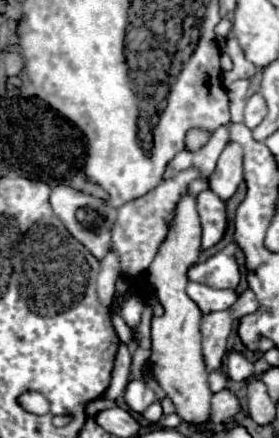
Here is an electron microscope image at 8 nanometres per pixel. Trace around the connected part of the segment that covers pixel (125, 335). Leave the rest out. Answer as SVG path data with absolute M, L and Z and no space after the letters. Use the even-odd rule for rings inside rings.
M112 318L112 326L114 326L120 342L124 342L124 344L134 342L136 334L134 334L134 330L130 326L126 326L126 322L122 322L122 318Z

